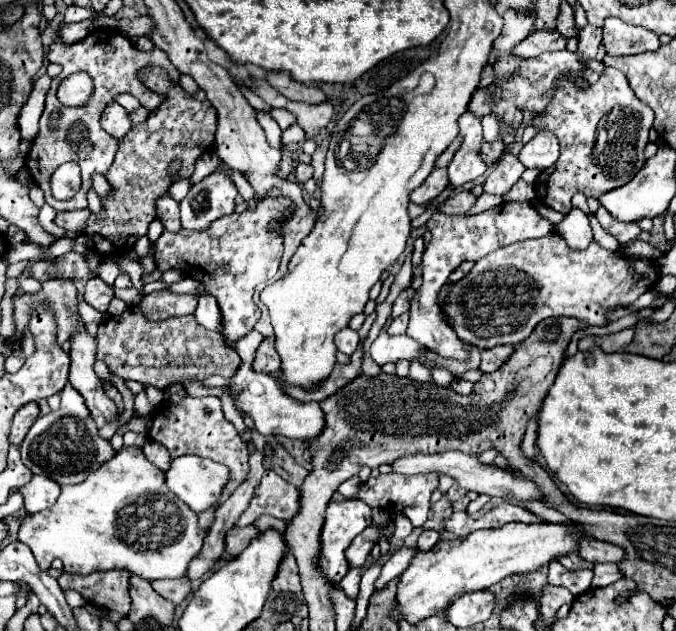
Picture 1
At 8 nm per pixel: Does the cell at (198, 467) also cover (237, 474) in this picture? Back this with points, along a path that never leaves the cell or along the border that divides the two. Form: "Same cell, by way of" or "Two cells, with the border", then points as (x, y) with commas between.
Two cells, with the border (172, 460), (179, 458), (179, 456), (200, 456), (201, 458), (220, 462), (228, 468), (227, 485), (224, 485), (216, 504), (202, 512), (196, 513)

